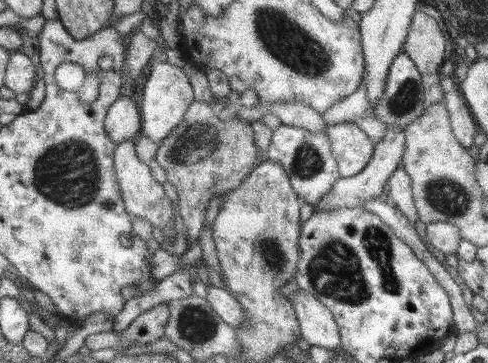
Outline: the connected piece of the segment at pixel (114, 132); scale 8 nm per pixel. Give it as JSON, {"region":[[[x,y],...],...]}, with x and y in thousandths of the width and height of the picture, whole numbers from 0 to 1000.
{"region":[[[246,264],[221,298],[213,355],[219,375],[240,399],[273,383],[287,364],[289,317],[268,267]]]}

